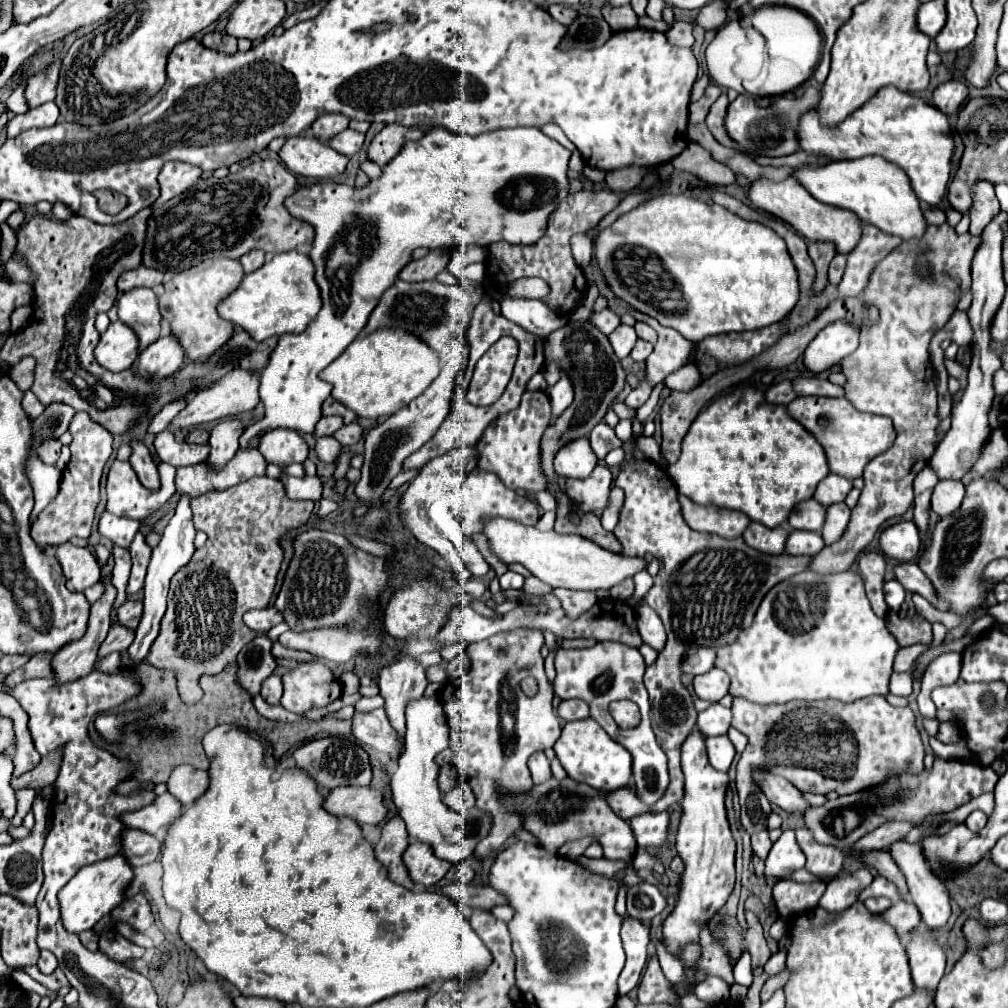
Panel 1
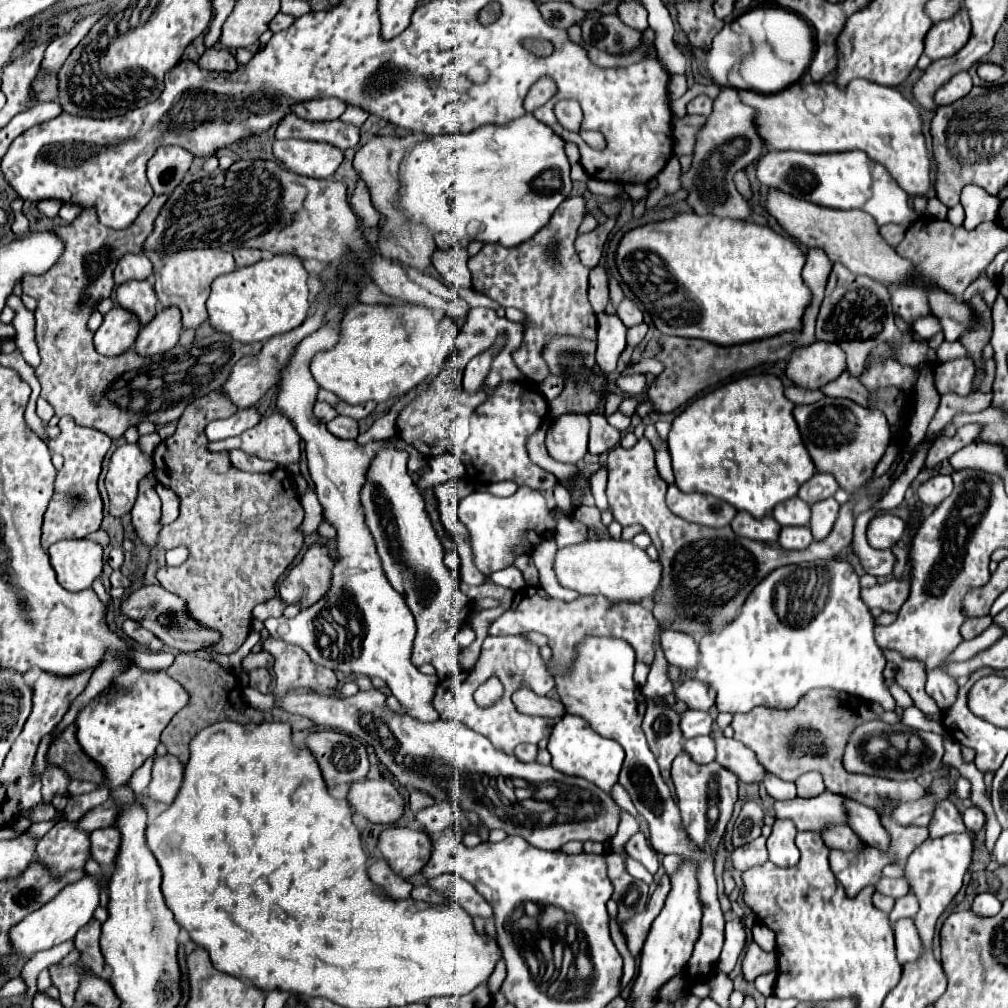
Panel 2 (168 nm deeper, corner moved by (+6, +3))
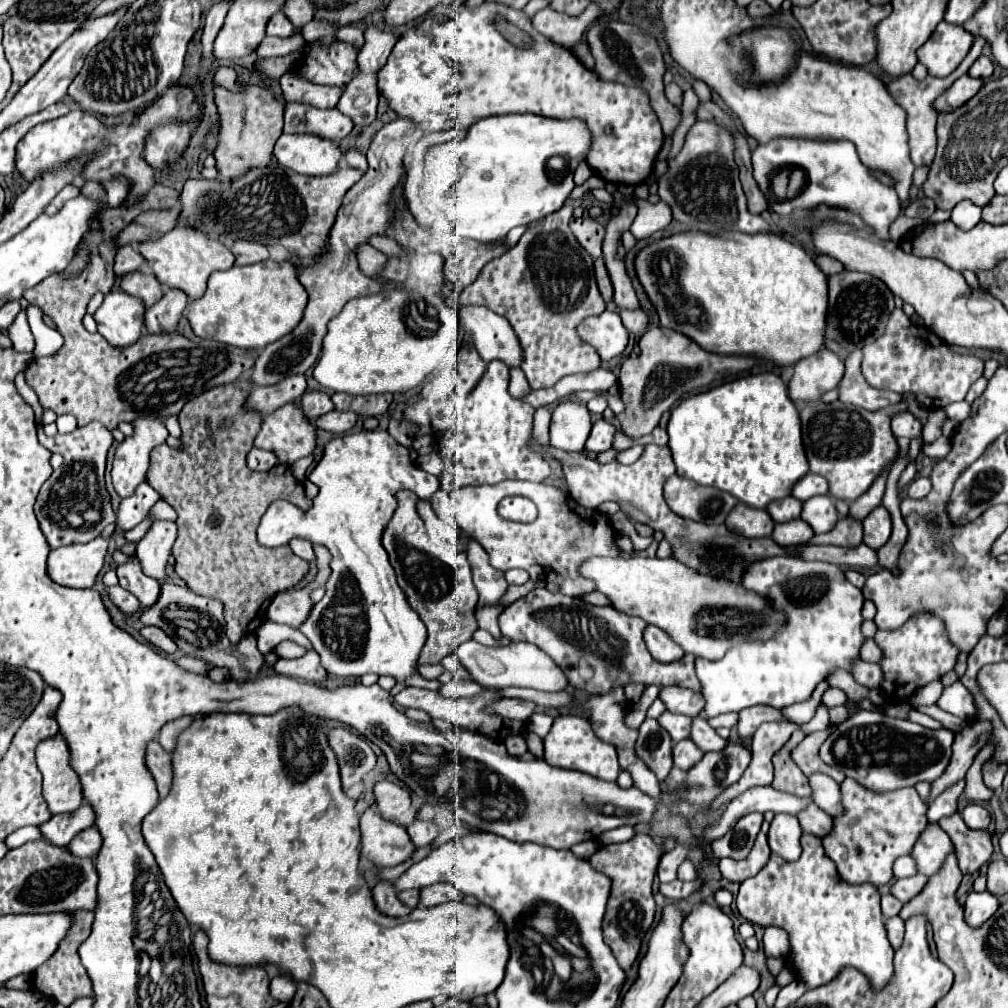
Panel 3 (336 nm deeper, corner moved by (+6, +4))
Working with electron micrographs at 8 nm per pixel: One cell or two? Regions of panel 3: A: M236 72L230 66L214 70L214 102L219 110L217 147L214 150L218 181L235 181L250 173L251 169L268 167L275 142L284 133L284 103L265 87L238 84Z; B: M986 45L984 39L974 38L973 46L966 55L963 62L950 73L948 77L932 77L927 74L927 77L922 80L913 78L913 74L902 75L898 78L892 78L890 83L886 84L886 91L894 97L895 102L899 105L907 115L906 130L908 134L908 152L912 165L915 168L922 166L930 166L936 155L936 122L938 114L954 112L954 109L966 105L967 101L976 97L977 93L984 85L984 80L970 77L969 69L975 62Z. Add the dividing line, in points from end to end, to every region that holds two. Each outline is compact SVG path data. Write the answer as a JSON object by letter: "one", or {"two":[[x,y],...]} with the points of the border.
{"A":{"two":[[215,85],[220,85],[232,91],[243,89]]},"B":{"two":[[967,74],[961,74],[932,101],[931,107],[938,113]]}}

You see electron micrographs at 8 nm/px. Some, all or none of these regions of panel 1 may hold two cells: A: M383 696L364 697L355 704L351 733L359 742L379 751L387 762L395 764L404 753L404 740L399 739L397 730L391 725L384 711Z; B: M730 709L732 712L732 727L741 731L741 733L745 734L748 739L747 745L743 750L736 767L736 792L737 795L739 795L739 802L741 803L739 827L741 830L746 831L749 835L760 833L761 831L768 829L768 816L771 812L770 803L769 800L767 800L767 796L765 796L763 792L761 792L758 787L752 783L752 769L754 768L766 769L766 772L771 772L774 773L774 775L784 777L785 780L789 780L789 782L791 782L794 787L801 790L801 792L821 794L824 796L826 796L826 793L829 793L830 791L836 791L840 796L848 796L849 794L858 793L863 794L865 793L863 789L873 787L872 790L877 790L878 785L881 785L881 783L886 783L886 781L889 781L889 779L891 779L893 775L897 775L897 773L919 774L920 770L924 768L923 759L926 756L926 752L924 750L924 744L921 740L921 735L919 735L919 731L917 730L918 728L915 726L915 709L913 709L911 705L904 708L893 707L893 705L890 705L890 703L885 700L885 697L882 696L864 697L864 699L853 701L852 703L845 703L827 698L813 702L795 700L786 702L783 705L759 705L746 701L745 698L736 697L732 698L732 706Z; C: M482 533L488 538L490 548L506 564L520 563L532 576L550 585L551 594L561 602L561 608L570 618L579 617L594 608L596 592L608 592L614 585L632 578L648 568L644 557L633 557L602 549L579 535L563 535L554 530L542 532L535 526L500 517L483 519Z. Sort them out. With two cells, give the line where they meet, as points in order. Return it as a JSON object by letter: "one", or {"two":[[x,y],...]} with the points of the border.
{"A":{"two":[[383,708],[378,707],[367,711],[356,710]]},"B":"one","C":{"two":[[552,588],[562,587],[570,590],[585,590],[595,593]]}}

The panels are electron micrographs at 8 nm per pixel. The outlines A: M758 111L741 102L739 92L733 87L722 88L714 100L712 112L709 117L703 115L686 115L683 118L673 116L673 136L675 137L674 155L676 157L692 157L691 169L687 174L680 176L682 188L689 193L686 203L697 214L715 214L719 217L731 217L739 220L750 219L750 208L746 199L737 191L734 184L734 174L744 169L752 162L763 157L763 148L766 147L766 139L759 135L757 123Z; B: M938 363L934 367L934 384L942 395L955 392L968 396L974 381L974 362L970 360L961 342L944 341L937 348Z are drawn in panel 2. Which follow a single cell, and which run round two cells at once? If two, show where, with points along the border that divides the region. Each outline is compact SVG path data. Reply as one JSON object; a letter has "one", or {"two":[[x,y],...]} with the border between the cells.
{"A":{"two":[[707,117],[705,124],[697,133],[692,156]]},"B":{"two":[[967,357],[958,356],[939,362]]}}

